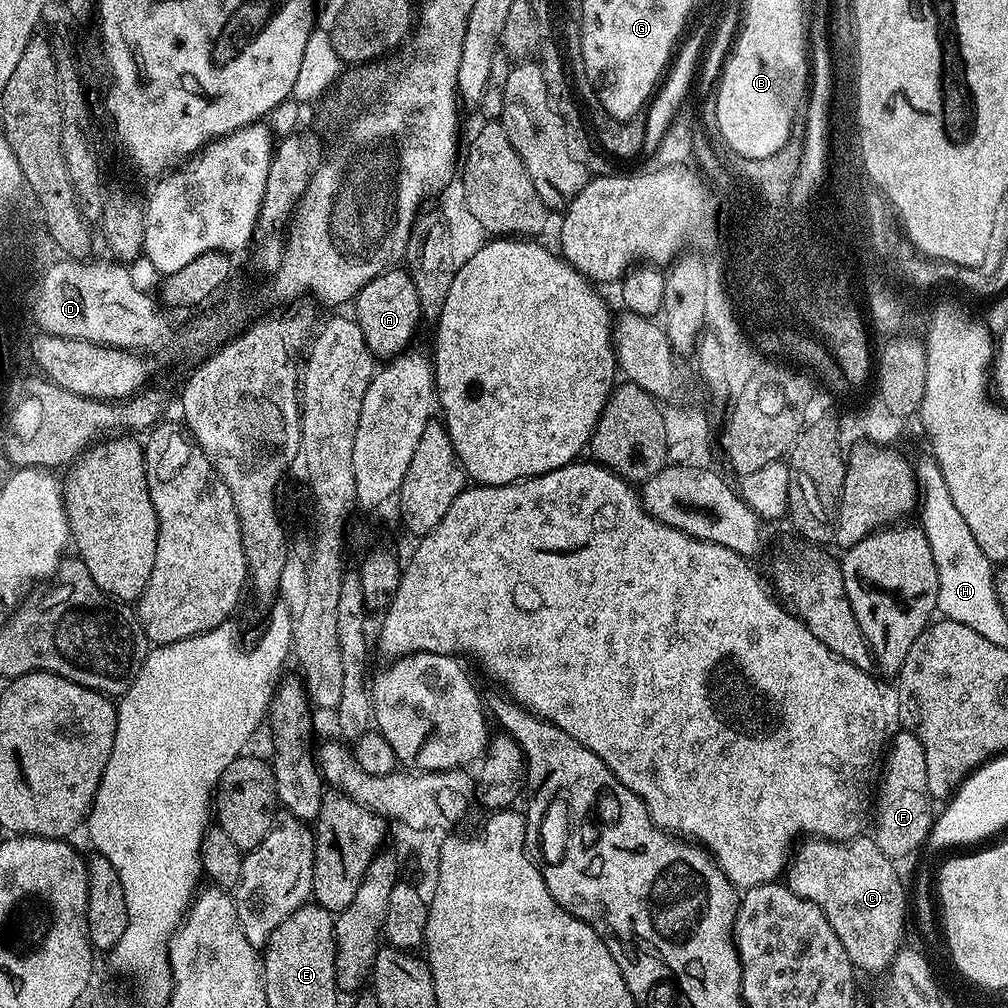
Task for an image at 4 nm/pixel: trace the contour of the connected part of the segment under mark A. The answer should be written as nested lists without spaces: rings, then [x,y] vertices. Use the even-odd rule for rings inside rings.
[[[389,270],[366,282],[356,295],[354,307],[354,319],[366,338],[366,346],[376,358],[397,355],[407,345],[404,343],[415,334],[416,327],[422,324],[418,290],[404,270]]]

